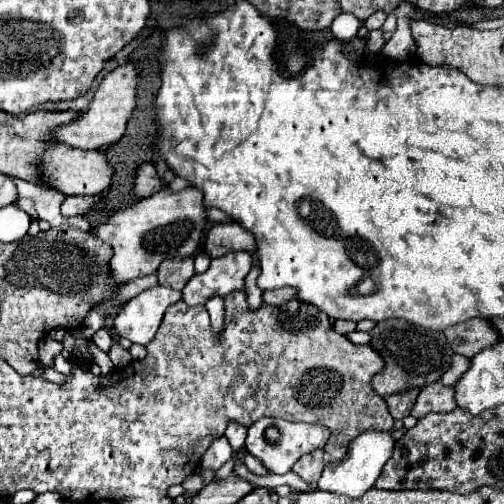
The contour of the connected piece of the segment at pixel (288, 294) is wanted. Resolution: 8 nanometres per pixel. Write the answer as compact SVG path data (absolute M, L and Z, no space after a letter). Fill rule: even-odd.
M270 290L270 292L262 294L262 302L270 304L270 306L284 304L286 300L292 300L292 298L294 298L294 290Z

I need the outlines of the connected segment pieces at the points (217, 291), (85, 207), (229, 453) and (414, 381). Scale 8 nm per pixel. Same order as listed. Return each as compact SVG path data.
M230 252L214 258L210 268L202 274L194 274L182 290L182 300L188 306L206 304L214 296L228 296L230 292L242 290L242 282L250 272L252 262L248 252Z
M68 196L62 202L62 216L78 216L88 212L100 196Z
M226 436L214 438L212 444L208 446L208 450L204 452L202 460L200 460L200 468L202 470L218 470L222 464L226 464L230 458L234 456L234 450L228 442Z
M384 320L376 322L376 326L370 330L370 346L380 354L382 346L382 358L384 368L372 378L372 388L380 396L404 392L408 388L424 388L430 382L436 382L444 370L448 370L452 360L452 350L444 338L442 332L428 332L420 326L402 322L402 320Z

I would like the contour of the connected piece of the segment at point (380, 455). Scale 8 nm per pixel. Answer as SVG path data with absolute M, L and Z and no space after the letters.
M364 432L364 434L356 436L348 446L346 456L340 462L324 468L322 478L318 480L318 488L336 492L336 494L344 494L350 498L360 498L378 480L382 466L386 464L386 460L392 454L392 448L394 448L394 440L392 440L390 432Z

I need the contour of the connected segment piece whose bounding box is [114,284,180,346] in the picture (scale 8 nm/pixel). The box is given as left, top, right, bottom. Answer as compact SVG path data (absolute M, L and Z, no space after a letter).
M154 286L134 296L122 304L120 312L114 316L114 330L118 336L128 338L132 344L146 346L166 312L166 308L180 300L180 292L164 286Z

